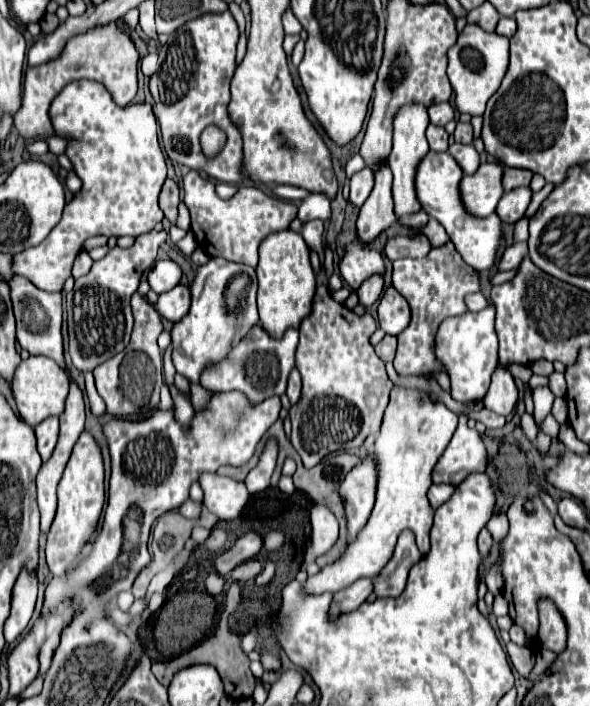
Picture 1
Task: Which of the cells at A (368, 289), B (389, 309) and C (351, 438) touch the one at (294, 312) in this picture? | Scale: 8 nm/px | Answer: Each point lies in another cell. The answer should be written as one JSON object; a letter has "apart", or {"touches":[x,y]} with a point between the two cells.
{"A":"apart","B":"apart","C":{"touches":[311,310]}}

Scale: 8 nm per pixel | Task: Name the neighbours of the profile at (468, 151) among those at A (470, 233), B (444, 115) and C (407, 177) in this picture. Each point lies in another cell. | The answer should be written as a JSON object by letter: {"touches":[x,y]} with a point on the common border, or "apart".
{"A":{"touches":[456,161]},"B":"apart","C":"apart"}

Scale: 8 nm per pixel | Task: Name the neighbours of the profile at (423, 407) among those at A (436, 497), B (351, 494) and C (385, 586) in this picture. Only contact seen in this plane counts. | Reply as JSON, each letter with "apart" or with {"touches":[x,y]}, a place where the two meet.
{"A":{"touches":[428,499]},"B":{"touches":[375,498]},"C":{"touches":[395,544]}}

